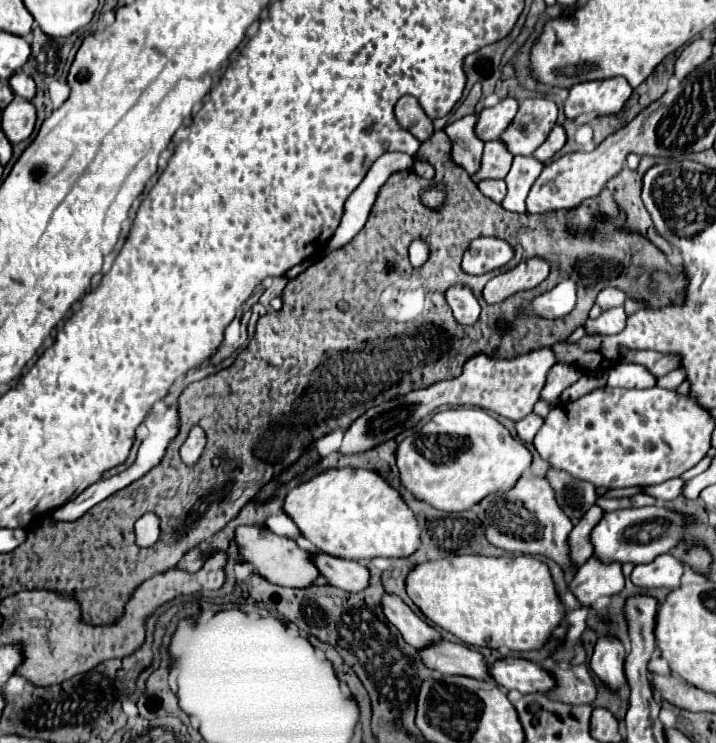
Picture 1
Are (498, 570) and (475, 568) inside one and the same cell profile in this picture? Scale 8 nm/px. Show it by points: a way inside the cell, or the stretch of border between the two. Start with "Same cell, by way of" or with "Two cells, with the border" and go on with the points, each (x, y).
Same cell, by way of (487, 573)

